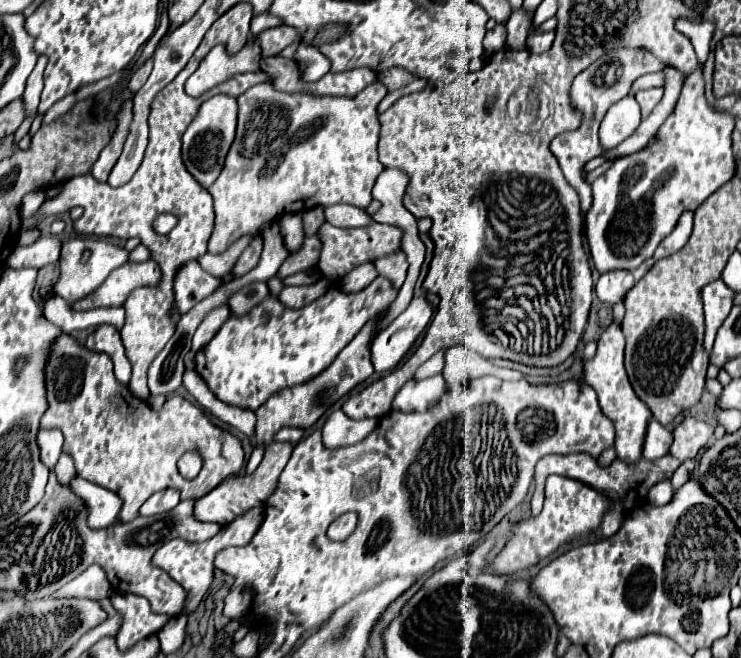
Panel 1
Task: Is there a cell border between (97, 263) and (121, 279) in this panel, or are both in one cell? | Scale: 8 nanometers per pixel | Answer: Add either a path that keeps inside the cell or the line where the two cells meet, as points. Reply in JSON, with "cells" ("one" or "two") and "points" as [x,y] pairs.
{"cells":"two","points":[[79,299],[86,297],[97,287],[100,287],[101,283],[108,277],[108,274],[111,274],[111,271],[117,270],[121,265],[128,262]]}

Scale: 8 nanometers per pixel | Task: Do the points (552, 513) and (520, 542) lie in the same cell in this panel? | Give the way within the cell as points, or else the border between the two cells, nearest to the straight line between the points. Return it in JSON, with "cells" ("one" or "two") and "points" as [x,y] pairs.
{"cells":"one","points":[[536,523]]}

